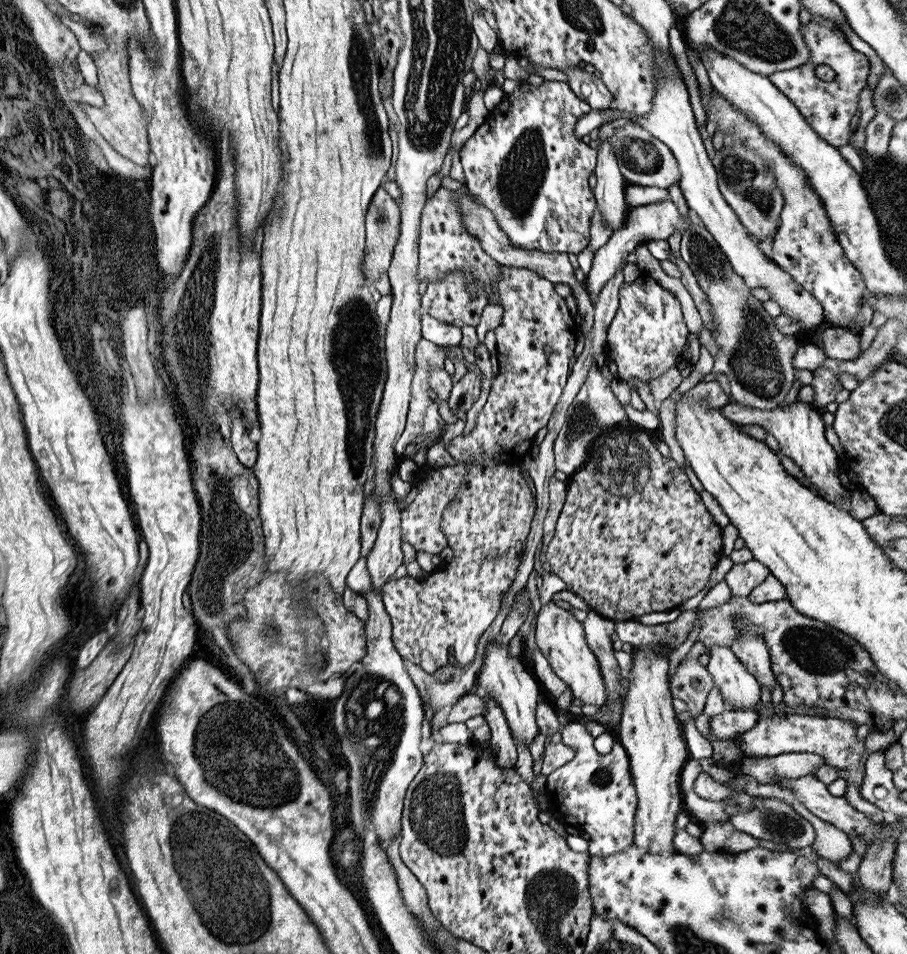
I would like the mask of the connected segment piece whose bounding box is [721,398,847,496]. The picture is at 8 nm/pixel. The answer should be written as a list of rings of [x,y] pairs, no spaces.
[[[797,398],[791,404],[779,404],[777,408],[771,410],[759,410],[751,406],[743,406],[737,402],[729,402],[725,408],[721,408],[725,416],[729,416],[731,422],[737,422],[737,426],[759,426],[767,430],[781,446],[781,452],[785,456],[791,456],[793,462],[801,468],[803,474],[807,474],[809,480],[809,490],[821,490],[825,496],[845,496],[847,490],[841,488],[837,480],[837,454],[825,440],[823,432],[823,420],[821,420],[821,410],[815,404],[799,402]]]

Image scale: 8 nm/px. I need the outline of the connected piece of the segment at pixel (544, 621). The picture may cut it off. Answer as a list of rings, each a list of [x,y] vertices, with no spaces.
[[[553,602],[541,606],[535,626],[535,644],[549,660],[553,672],[571,688],[575,702],[581,700],[583,706],[591,704],[597,708],[603,708],[609,702],[609,688],[605,684],[605,674],[601,672],[601,662],[587,642],[583,622],[575,620],[571,612],[555,606]]]

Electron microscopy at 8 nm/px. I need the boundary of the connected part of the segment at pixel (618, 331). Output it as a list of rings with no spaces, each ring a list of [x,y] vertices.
[[[639,276],[627,286],[619,288],[619,310],[607,330],[607,356],[617,366],[619,380],[637,378],[651,382],[685,360],[687,328],[679,302],[661,288],[653,278]]]

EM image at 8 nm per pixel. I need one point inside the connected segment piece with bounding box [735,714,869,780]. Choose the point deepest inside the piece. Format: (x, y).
(834, 740)

